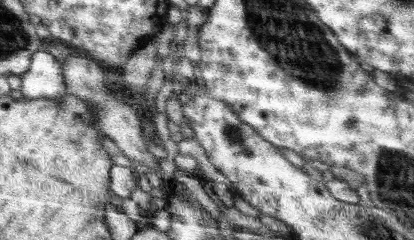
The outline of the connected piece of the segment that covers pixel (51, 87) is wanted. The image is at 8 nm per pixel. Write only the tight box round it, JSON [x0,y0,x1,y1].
[19,49,68,103]

